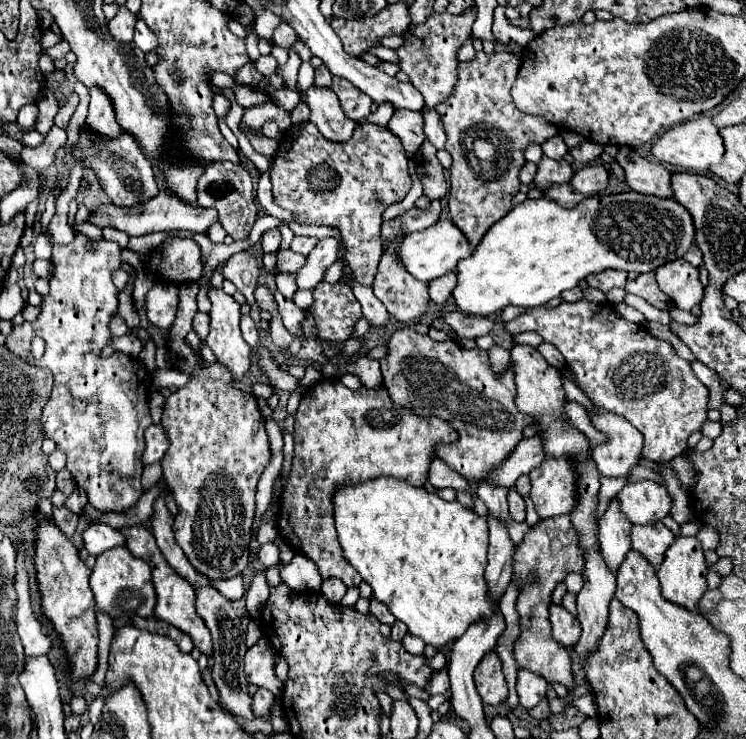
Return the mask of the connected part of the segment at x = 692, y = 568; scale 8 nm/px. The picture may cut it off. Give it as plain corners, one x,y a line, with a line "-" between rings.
677,537
675,543
667,549
665,561
661,563
659,573
657,573
659,583
661,583
661,595
679,607
685,607
693,613
701,613
699,599
707,591
707,581
705,581
707,571
709,571
709,567
705,563
703,549
701,549
701,543
697,541
697,537

